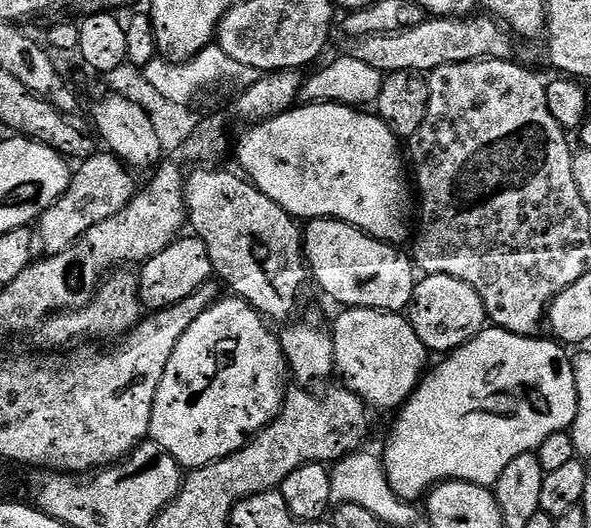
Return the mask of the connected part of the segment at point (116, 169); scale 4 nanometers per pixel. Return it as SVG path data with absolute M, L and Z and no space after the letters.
M108 151L94 152L93 156L84 158L78 165L81 166L78 169L76 166L65 194L36 222L35 237L44 256L50 257L59 255L59 251L67 251L67 247L71 247L82 235L91 231L91 227L130 208L138 192L139 186L133 182L134 174Z

